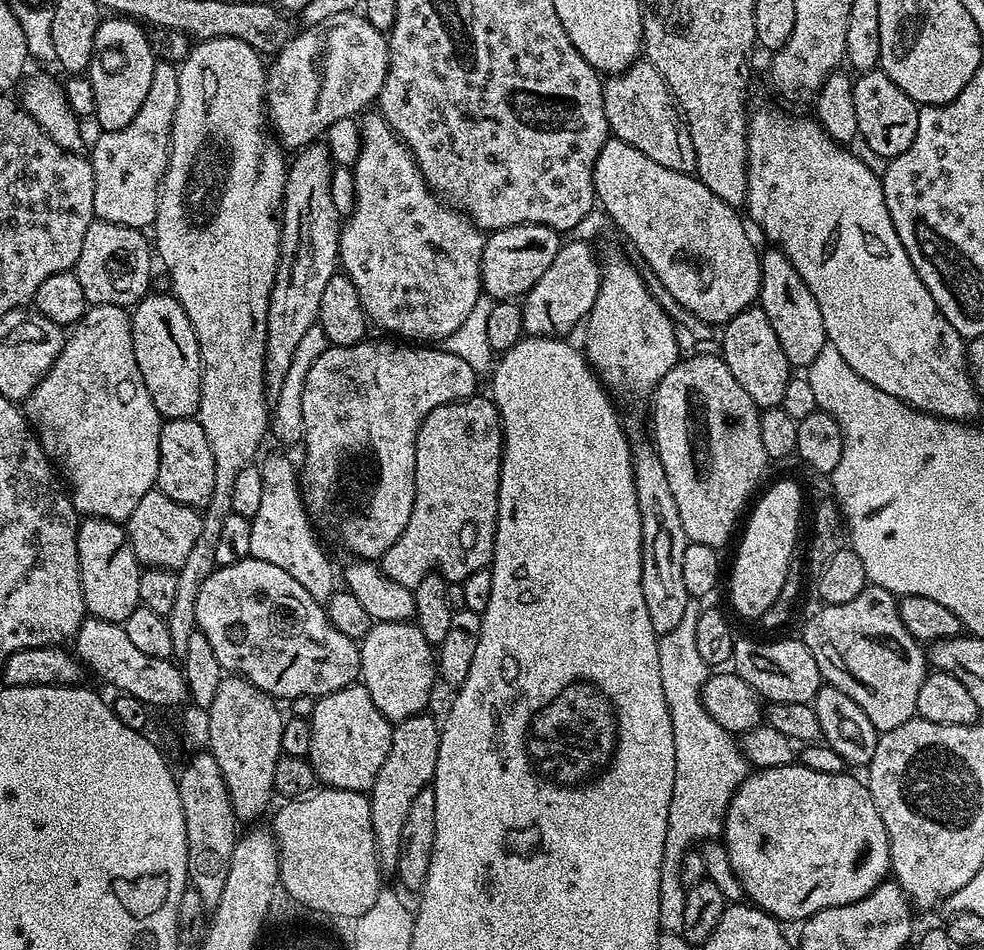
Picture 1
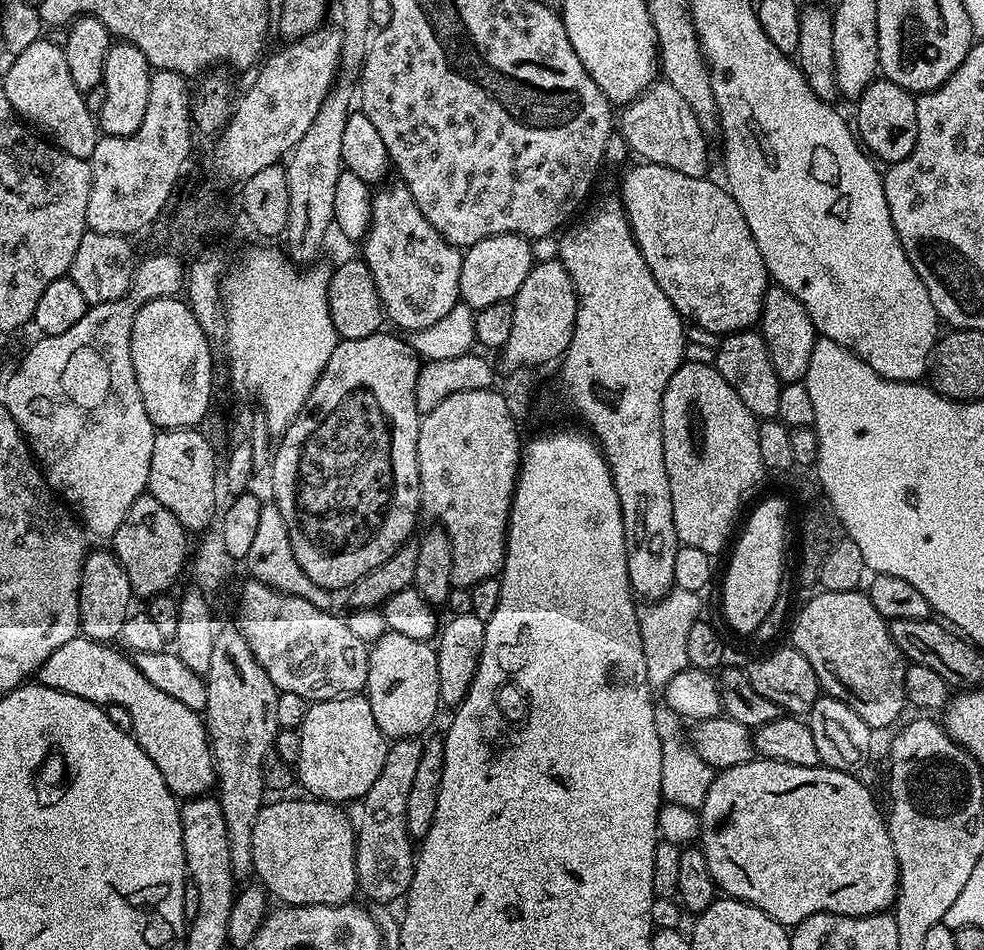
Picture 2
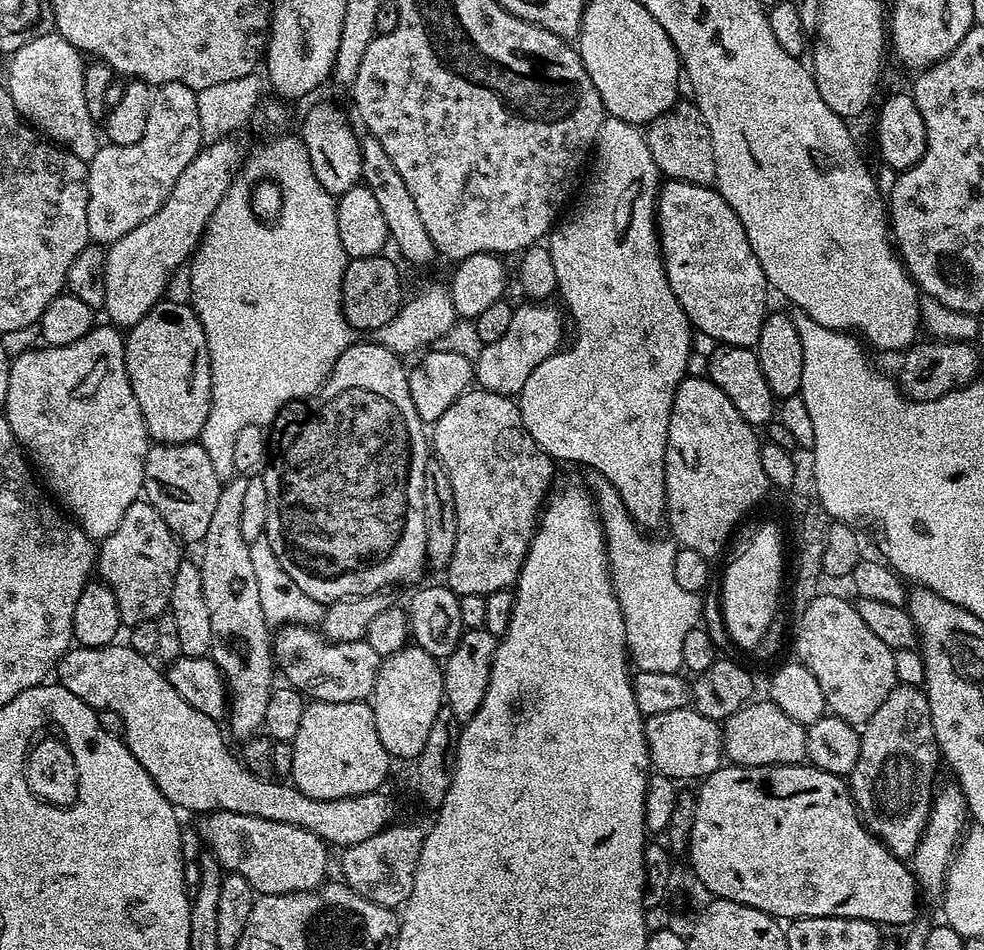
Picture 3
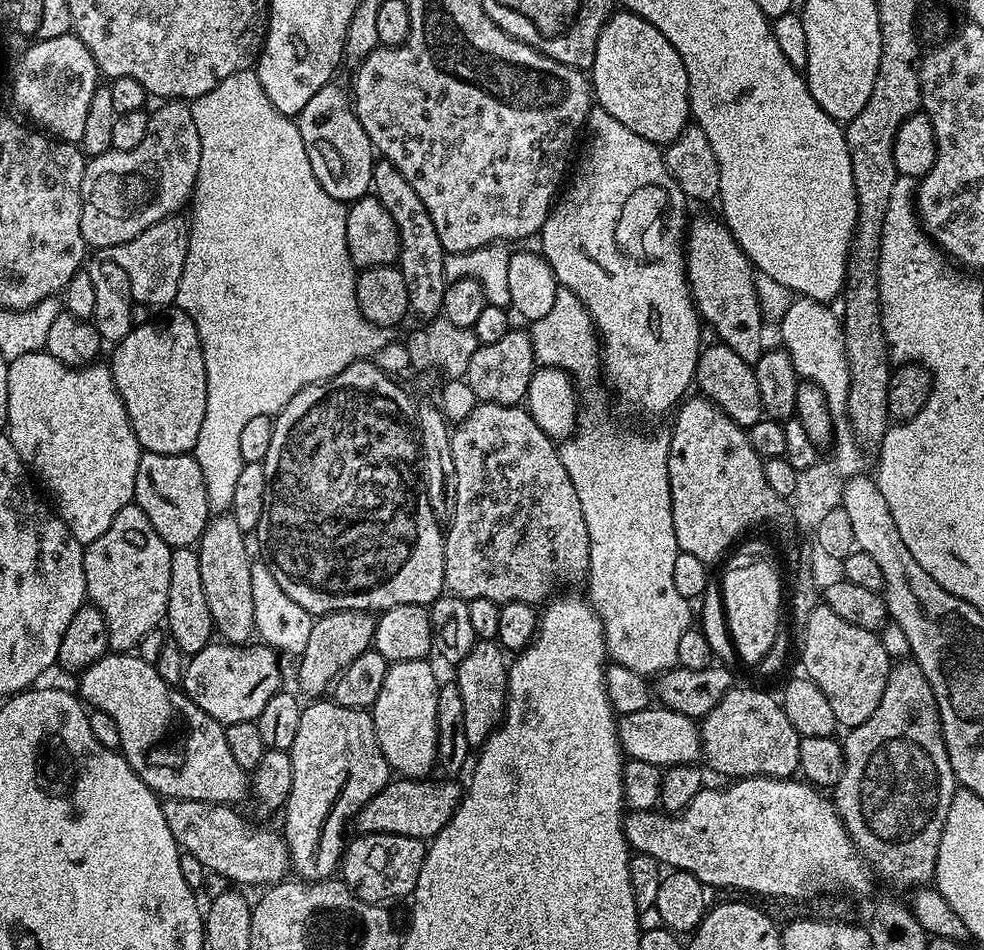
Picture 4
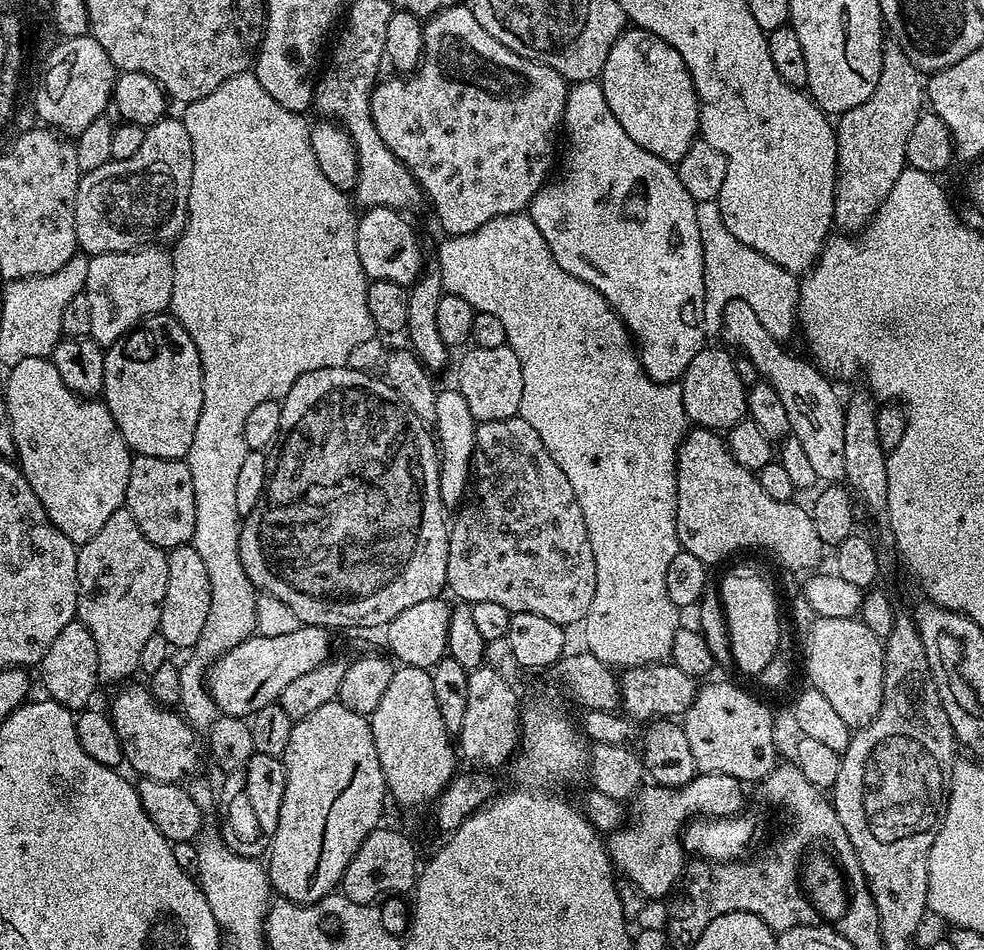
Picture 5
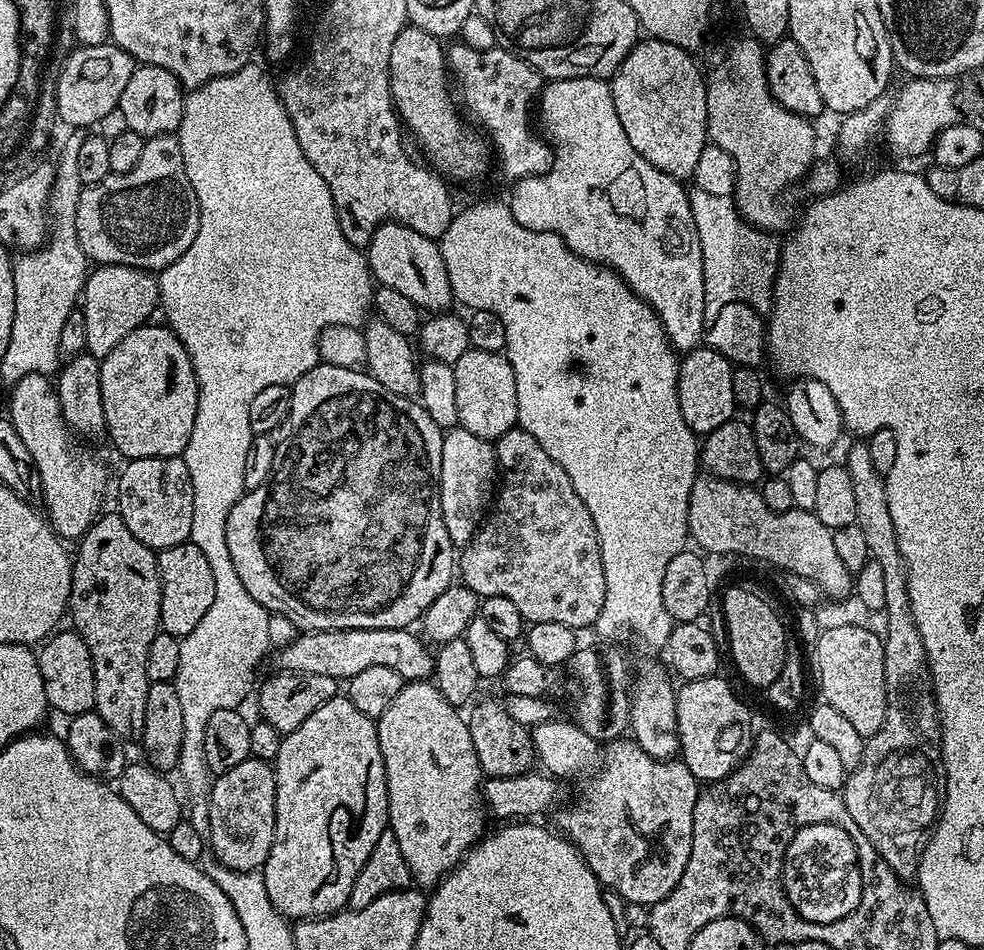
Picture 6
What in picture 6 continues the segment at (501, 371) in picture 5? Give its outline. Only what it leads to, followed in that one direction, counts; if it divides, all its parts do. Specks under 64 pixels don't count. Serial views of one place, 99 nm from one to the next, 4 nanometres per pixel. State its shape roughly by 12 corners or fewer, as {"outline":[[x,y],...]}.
{"outline":[[470,346],[452,369],[459,427],[489,442],[517,427],[504,352]]}

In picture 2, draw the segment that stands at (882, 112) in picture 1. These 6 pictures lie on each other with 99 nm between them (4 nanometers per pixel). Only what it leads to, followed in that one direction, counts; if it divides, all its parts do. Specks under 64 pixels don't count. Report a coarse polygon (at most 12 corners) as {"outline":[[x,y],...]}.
{"outline":[[877,78],[855,104],[858,139],[877,161],[918,142],[913,93]]}

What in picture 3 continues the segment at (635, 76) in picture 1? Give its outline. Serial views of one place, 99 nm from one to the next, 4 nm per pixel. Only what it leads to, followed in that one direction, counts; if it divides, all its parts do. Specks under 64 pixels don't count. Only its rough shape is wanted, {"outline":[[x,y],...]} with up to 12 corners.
{"outline":[[694,102],[647,125],[667,179],[712,186],[710,130]]}

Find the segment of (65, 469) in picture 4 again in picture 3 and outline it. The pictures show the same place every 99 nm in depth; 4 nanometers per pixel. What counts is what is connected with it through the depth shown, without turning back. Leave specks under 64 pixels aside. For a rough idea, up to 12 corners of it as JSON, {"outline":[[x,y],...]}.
{"outline":[[104,322],[8,365],[2,405],[94,542],[144,490],[150,437]]}

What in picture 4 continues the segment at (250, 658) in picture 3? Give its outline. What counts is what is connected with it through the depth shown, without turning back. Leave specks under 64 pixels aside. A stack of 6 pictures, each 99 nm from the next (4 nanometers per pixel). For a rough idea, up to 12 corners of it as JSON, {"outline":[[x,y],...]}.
{"outline":[[230,514],[196,548],[202,590],[223,641],[255,633],[246,534]]}

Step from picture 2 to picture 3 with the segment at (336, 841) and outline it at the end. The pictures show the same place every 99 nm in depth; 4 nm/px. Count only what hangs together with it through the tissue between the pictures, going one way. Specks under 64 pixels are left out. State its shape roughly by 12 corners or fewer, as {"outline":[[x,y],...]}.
{"outline":[[233,812],[199,820],[205,849],[256,894],[311,892],[330,848]]}

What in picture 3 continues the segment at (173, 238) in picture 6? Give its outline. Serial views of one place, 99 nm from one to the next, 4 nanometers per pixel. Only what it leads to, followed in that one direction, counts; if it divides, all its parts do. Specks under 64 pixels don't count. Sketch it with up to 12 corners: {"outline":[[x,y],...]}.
{"outline":[[197,89],[152,93],[146,134],[88,165],[88,239],[166,202],[202,147]]}

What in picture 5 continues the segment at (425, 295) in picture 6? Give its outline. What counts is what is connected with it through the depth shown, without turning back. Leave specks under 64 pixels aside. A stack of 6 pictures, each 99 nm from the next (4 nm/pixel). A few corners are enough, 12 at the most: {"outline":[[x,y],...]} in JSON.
{"outline":[[370,208],[356,221],[369,281],[411,286],[424,252],[407,215]]}

